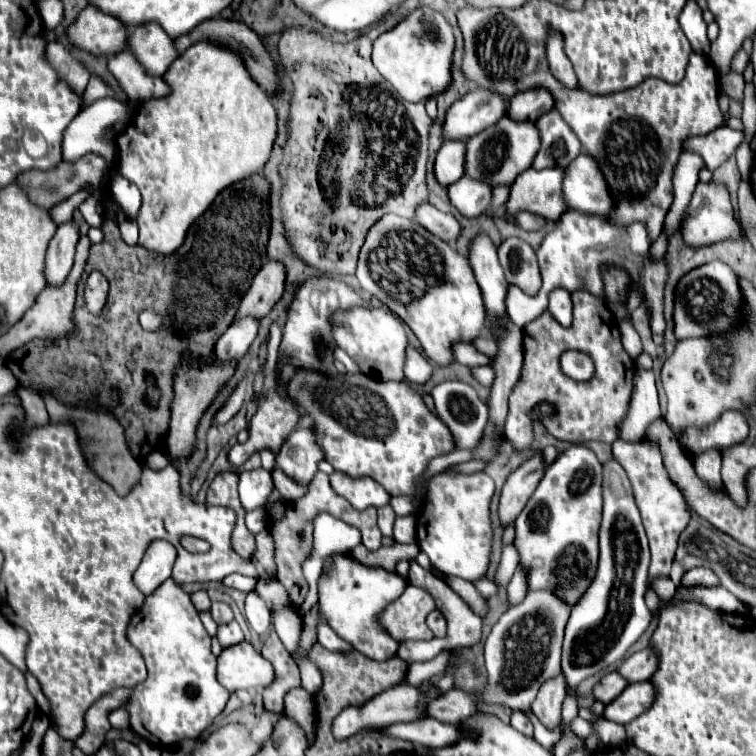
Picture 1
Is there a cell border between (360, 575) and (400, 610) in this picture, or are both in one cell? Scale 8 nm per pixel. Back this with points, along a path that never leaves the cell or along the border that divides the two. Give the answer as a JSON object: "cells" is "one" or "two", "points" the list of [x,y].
{"cells":"two","points":[[378,617],[382,613],[382,610],[385,610],[386,606],[391,605],[391,603],[394,602],[394,600],[397,600],[405,592],[406,589]]}

